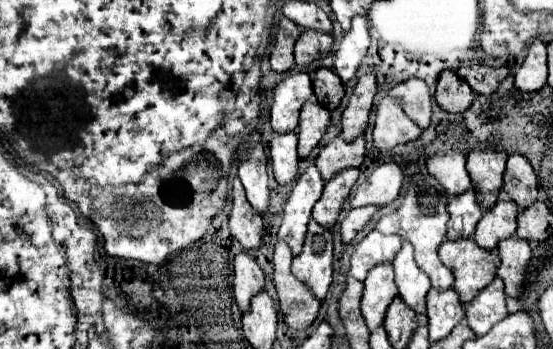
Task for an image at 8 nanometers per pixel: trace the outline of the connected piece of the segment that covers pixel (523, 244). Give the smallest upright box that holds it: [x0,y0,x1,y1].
[497,236,531,298]

